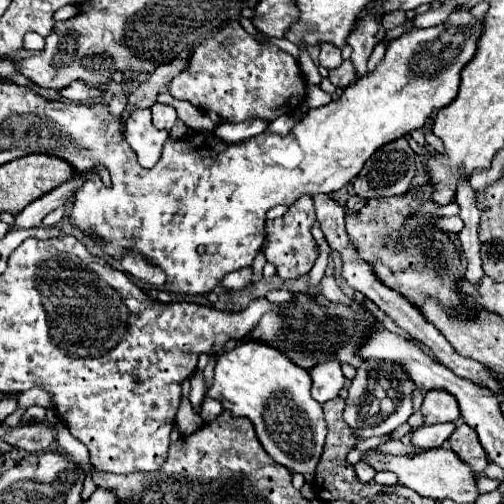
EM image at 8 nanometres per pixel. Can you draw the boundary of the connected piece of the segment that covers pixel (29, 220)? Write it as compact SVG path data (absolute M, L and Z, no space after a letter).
M74 175L68 183L62 183L56 191L50 191L48 195L32 201L24 211L20 211L14 219L14 225L10 229L30 229L30 227L40 227L42 219L52 213L54 209L62 207L72 195L74 191L80 187L82 177Z

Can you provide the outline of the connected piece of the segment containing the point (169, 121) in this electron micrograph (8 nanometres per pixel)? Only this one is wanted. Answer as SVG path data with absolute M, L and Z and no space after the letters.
M156 103L152 107L152 119L154 119L154 127L156 129L172 129L172 125L176 123L176 109L172 105L162 105L162 103Z

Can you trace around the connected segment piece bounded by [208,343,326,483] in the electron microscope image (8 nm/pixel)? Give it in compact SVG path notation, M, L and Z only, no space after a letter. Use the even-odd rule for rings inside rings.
M242 343L218 357L216 381L208 391L208 399L220 401L234 417L248 417L264 451L310 483L326 439L322 405L312 399L310 387L310 373L296 367L284 353L260 343Z

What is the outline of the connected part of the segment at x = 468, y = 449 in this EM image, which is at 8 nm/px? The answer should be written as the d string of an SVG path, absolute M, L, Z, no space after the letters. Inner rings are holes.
M460 423L454 433L450 435L448 439L448 445L450 449L460 457L464 459L464 463L468 463L476 473L482 473L488 465L488 457L478 441L478 435L472 427L468 427L466 423Z

